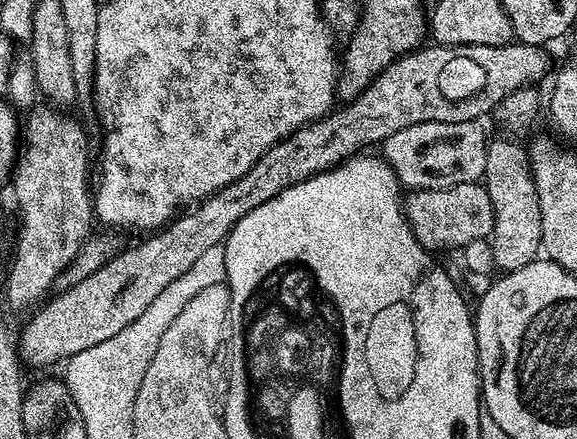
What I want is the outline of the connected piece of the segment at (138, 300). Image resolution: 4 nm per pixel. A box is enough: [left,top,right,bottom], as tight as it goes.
[18,40,549,366]

